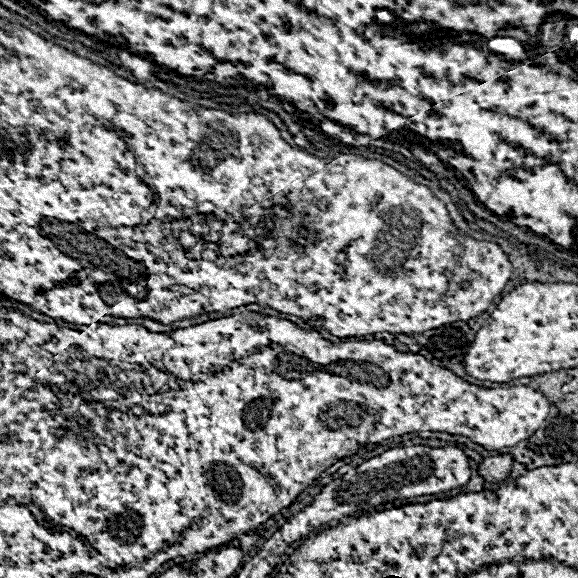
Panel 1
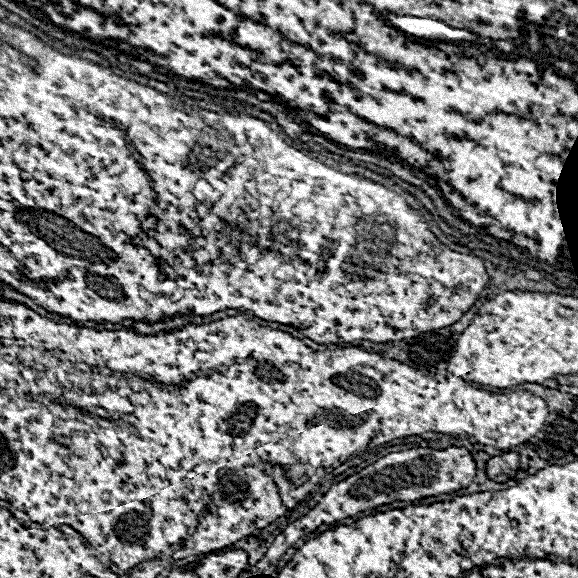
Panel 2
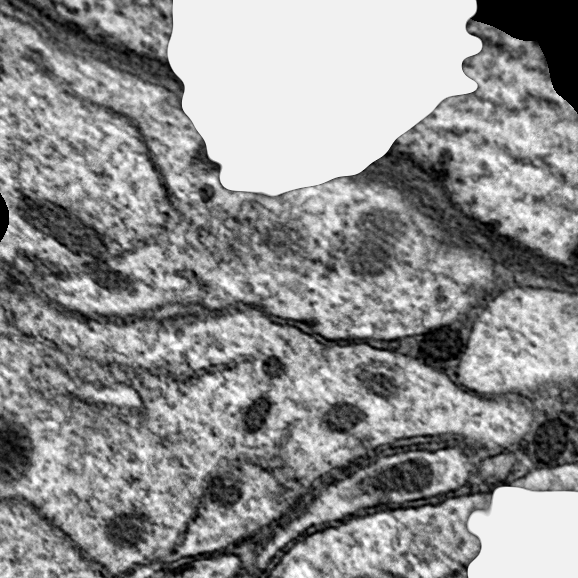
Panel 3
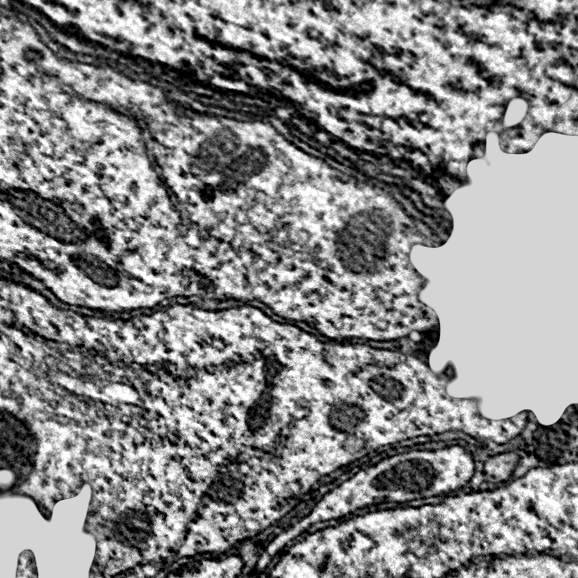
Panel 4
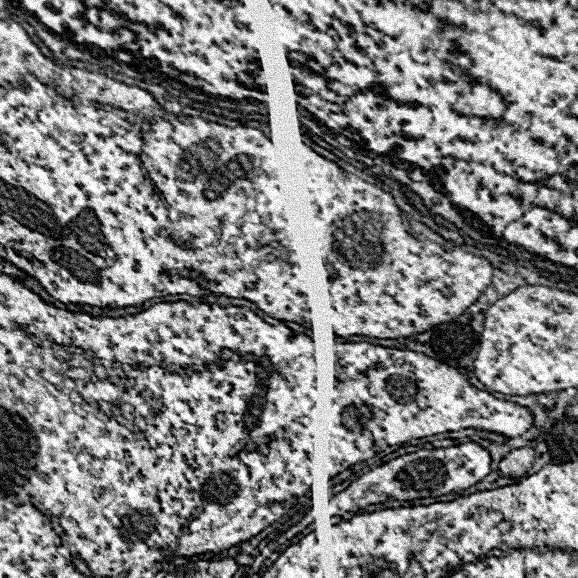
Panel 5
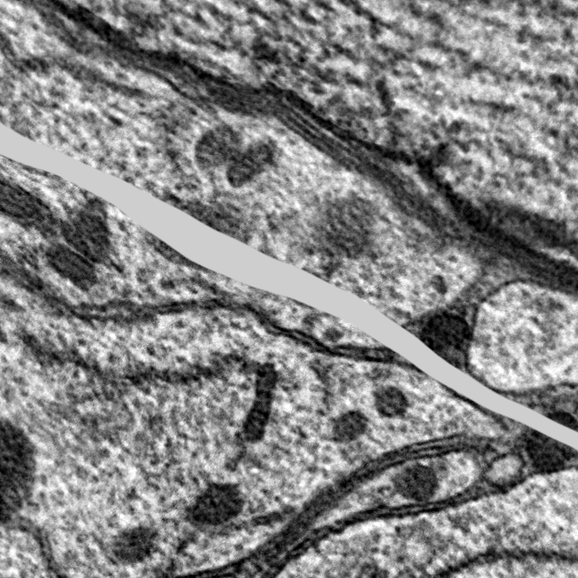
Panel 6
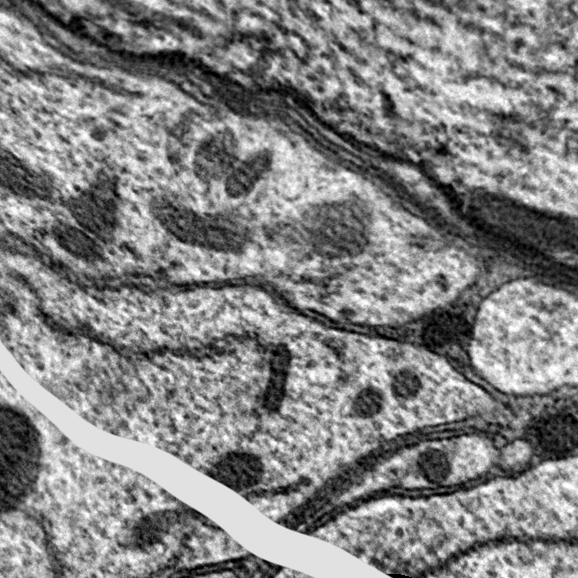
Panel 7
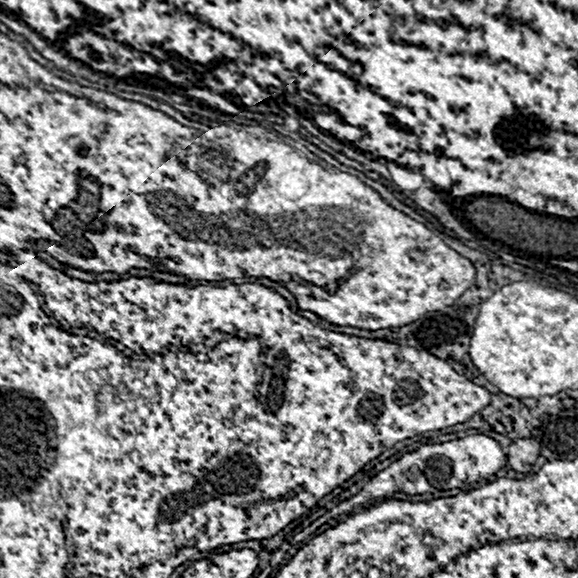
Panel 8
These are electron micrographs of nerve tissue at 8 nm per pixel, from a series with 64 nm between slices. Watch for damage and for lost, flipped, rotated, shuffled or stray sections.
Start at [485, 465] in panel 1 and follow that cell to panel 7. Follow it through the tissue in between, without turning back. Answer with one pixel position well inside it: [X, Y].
[514, 458]

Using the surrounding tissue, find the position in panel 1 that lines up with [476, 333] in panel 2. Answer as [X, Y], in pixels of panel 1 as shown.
[494, 325]

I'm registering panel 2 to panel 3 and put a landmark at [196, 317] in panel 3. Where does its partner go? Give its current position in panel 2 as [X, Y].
[186, 320]

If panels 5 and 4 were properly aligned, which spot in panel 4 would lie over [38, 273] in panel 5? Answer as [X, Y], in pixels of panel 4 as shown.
[47, 272]

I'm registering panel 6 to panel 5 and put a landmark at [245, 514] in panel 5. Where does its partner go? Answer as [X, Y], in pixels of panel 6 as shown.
[242, 531]

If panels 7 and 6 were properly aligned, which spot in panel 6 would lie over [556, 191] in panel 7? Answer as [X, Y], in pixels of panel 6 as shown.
[553, 191]

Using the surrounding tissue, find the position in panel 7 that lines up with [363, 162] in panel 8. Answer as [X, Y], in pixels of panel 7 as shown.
[362, 158]

